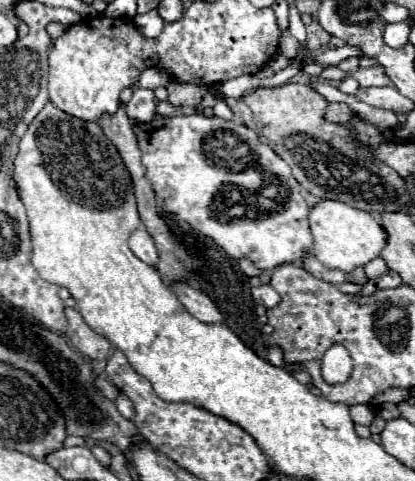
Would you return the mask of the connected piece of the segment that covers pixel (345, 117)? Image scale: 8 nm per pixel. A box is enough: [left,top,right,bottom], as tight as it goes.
[326,104,352,122]

